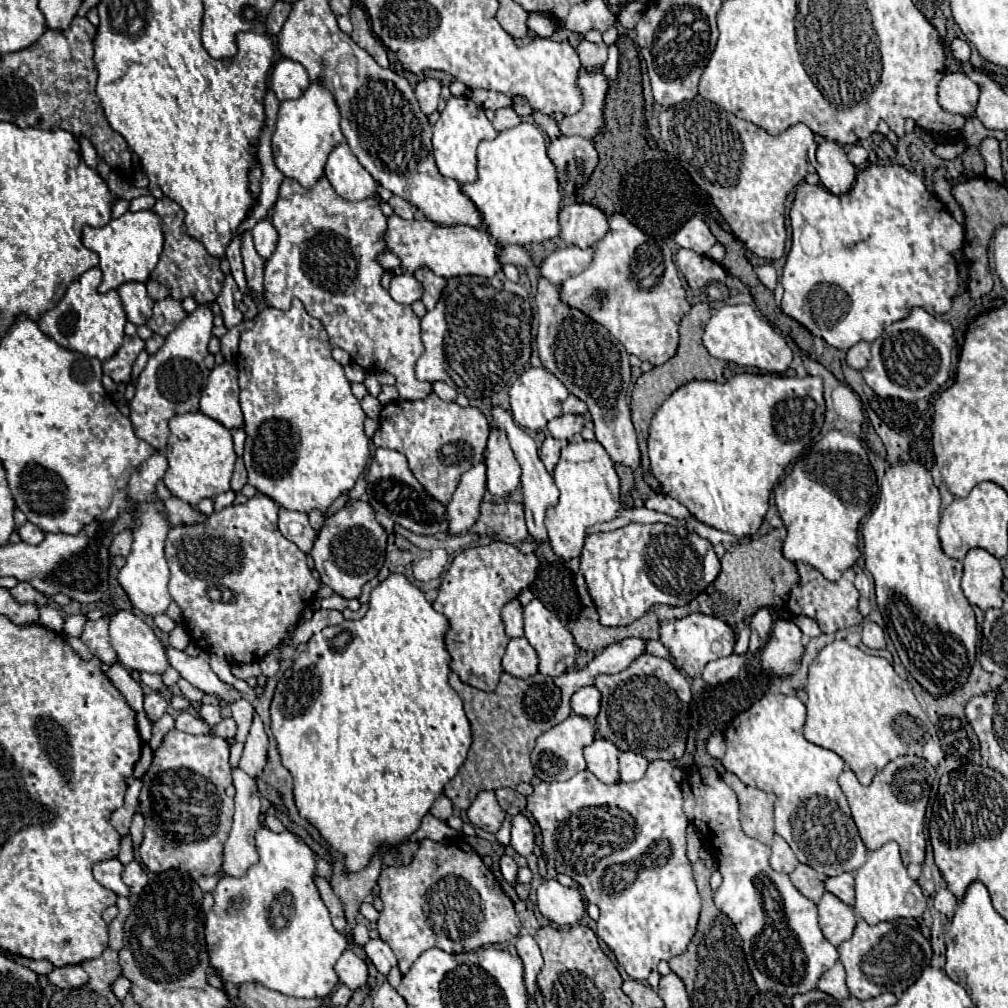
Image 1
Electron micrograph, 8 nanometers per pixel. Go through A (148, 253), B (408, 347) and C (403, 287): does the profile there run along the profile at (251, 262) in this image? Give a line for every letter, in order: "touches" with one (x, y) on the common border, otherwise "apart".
A: apart
B: touches (263, 277)
C: apart

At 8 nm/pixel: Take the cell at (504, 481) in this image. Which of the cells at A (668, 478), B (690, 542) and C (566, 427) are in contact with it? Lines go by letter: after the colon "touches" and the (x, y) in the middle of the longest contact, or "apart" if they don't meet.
A: apart
B: apart
C: apart

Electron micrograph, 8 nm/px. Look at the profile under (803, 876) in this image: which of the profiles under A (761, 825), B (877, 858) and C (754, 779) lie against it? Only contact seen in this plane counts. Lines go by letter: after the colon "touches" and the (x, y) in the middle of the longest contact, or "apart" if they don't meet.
A: apart
B: apart
C: touches (813, 869)

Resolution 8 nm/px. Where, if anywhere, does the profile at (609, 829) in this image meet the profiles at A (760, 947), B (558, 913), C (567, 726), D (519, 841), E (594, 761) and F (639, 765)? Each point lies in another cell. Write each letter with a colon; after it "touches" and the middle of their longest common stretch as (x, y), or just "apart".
A: touches (682, 805)
B: touches (582, 894)
C: touches (564, 780)
D: touches (531, 819)
E: touches (599, 779)
F: touches (636, 780)

